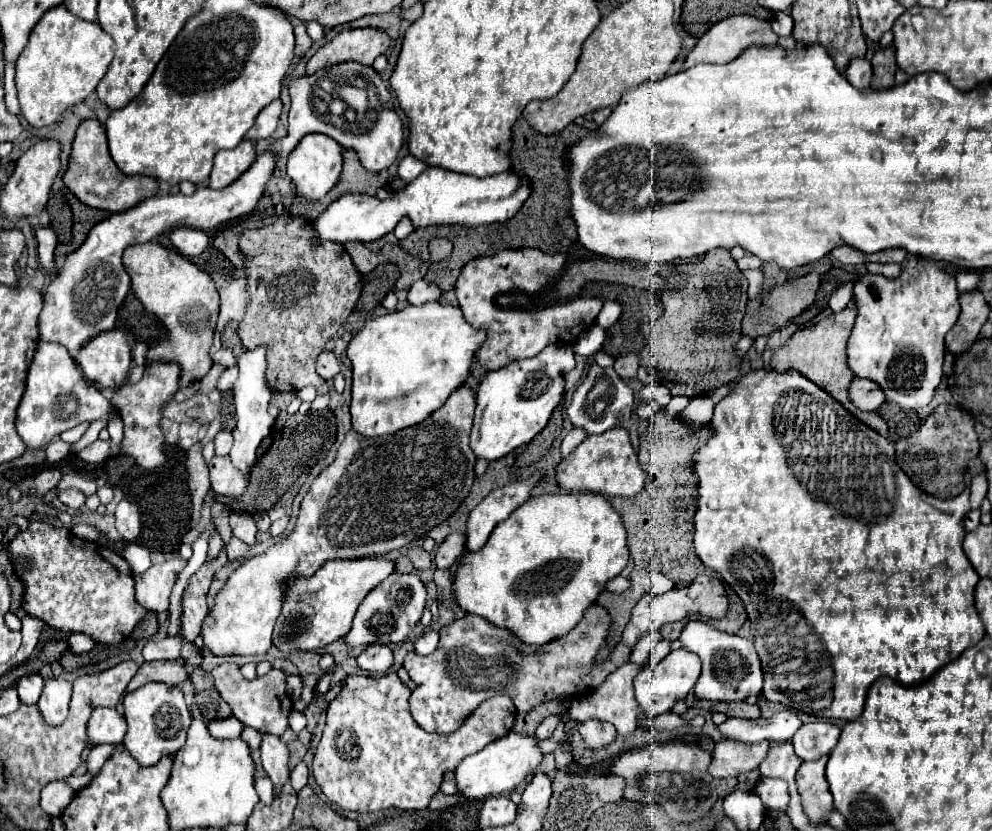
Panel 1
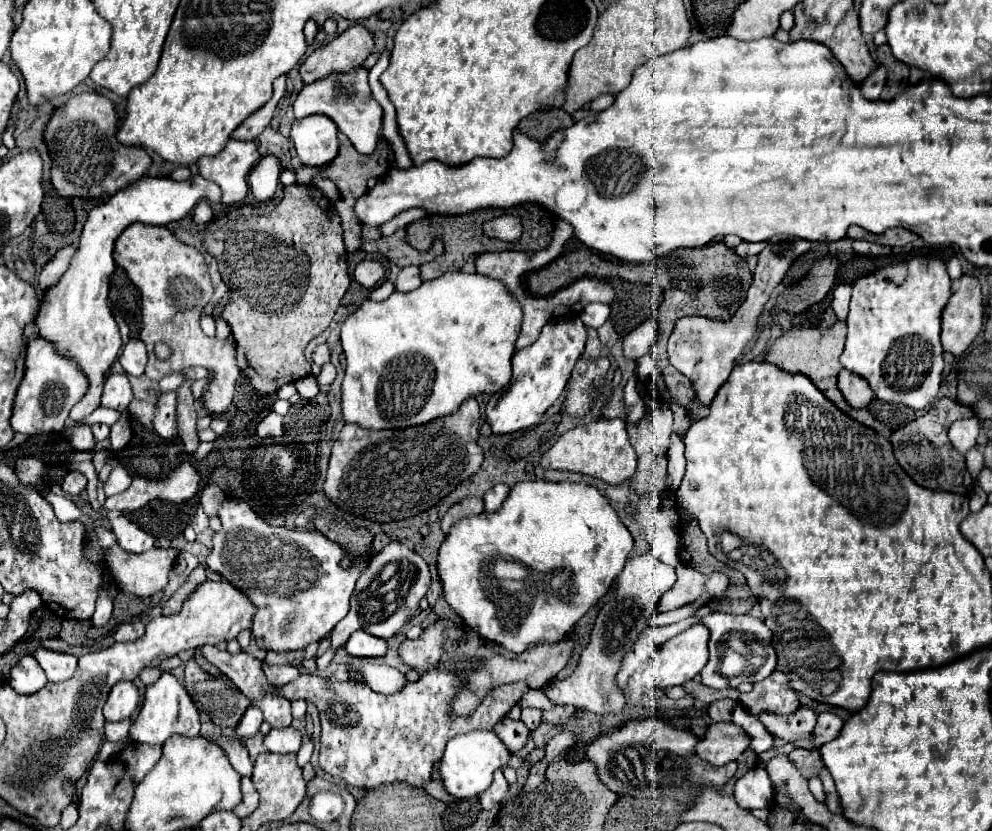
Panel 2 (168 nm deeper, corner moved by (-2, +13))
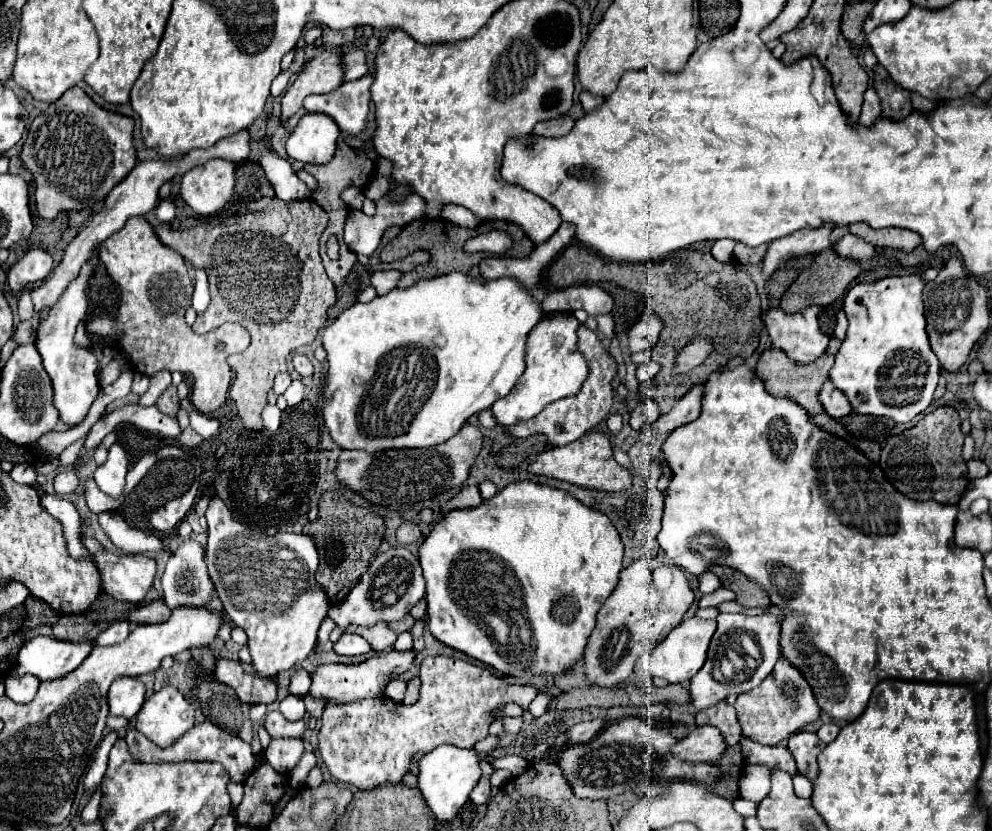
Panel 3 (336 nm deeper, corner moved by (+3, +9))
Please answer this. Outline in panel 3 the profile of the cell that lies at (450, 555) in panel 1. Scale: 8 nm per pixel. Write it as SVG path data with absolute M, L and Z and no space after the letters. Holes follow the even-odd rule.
M465 486L459 494L455 494L447 504L441 506L441 514L447 514L451 510L457 508L471 508L471 506L479 506L481 504L481 494L477 486Z

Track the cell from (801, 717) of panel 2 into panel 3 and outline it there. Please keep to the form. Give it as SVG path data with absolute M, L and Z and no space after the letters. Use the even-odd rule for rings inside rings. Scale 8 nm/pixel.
M797 732L787 740L787 746L795 758L797 772L807 776L809 780L815 780L819 774L817 756L825 748L825 744L817 738L817 734L815 732Z

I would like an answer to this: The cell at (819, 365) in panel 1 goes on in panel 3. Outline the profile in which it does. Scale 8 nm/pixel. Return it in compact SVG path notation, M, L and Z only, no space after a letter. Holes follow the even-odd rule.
M769 348L761 354L759 362L757 362L757 368L755 368L755 374L763 380L767 392L771 396L777 396L777 398L791 398L795 404L803 406L807 412L809 412L809 418L815 426L819 426L821 430L833 434L833 436L839 436L847 442L851 442L859 452L863 452L871 462L877 462L879 460L879 444L875 442L869 442L869 440L857 440L853 438L837 420L833 420L831 416L825 416L825 410L821 408L821 402L817 400L817 392L821 388L821 384L829 378L829 370L833 366L833 356L827 354L827 356L821 356L815 364L807 364L807 366L795 366L791 364L791 360L781 352L781 350L775 350L775 348Z

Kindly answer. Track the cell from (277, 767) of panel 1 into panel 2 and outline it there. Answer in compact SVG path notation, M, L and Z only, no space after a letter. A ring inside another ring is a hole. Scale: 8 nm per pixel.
M288 726L288 728L280 728L280 730L270 730L264 736L264 746L268 752L278 752L278 754L286 754L286 752L298 752L302 744L302 734Z

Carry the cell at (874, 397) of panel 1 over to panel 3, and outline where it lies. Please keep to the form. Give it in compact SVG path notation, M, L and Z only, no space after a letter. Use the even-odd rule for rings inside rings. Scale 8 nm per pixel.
M827 380L821 390L819 390L819 402L823 406L823 410L833 416L833 418L843 418L847 414L851 414L849 402L845 400L845 396L841 396L841 392L837 392L837 388L833 388L833 382Z

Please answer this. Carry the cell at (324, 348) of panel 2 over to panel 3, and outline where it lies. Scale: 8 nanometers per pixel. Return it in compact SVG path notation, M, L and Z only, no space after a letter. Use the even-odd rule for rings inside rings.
M295 354L293 356L293 368L299 376L313 376L313 364L305 354Z

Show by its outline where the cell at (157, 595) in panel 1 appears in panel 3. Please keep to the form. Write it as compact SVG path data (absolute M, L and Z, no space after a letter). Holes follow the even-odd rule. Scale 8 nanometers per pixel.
M83 538L81 542L93 554L93 558L95 558L95 564L97 564L99 574L101 574L101 590L105 594L109 594L115 600L125 600L125 602L133 602L133 604L143 600L143 596L147 594L147 590L153 584L155 570L157 570L157 564L155 564L153 558L147 558L145 554L119 556L119 554L107 552L95 538Z

